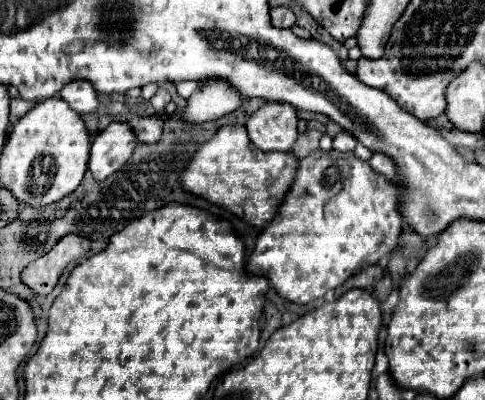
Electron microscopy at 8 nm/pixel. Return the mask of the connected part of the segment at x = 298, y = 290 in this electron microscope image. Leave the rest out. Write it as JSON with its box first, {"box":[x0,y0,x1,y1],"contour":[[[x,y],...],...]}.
{"box":[248,150,404,304],"contour":[[[316,150],[300,160],[292,190],[284,198],[276,218],[258,236],[256,248],[248,258],[248,272],[270,278],[270,286],[290,302],[308,304],[312,300],[320,300],[328,290],[342,286],[350,276],[366,266],[378,264],[382,256],[388,256],[398,248],[404,222],[398,210],[398,198],[398,182],[374,172],[374,168],[360,160],[354,152],[344,154],[342,160],[342,152]]]}

